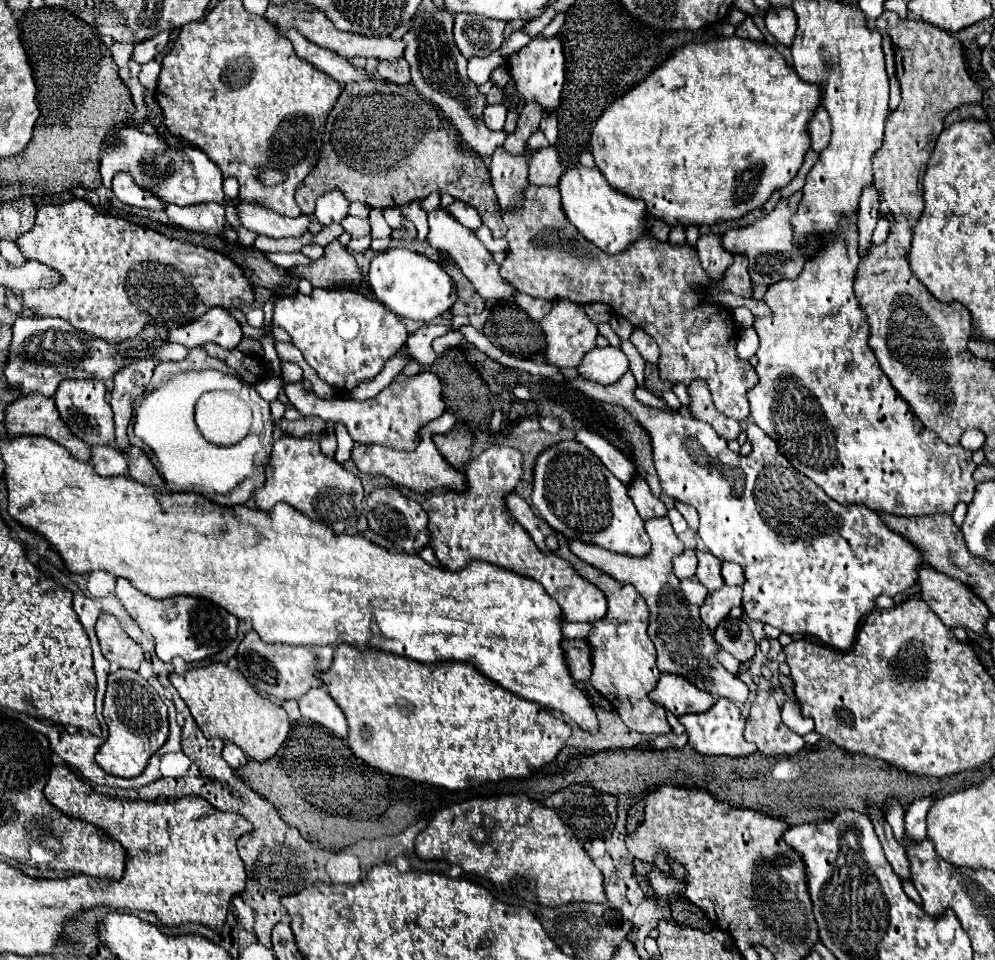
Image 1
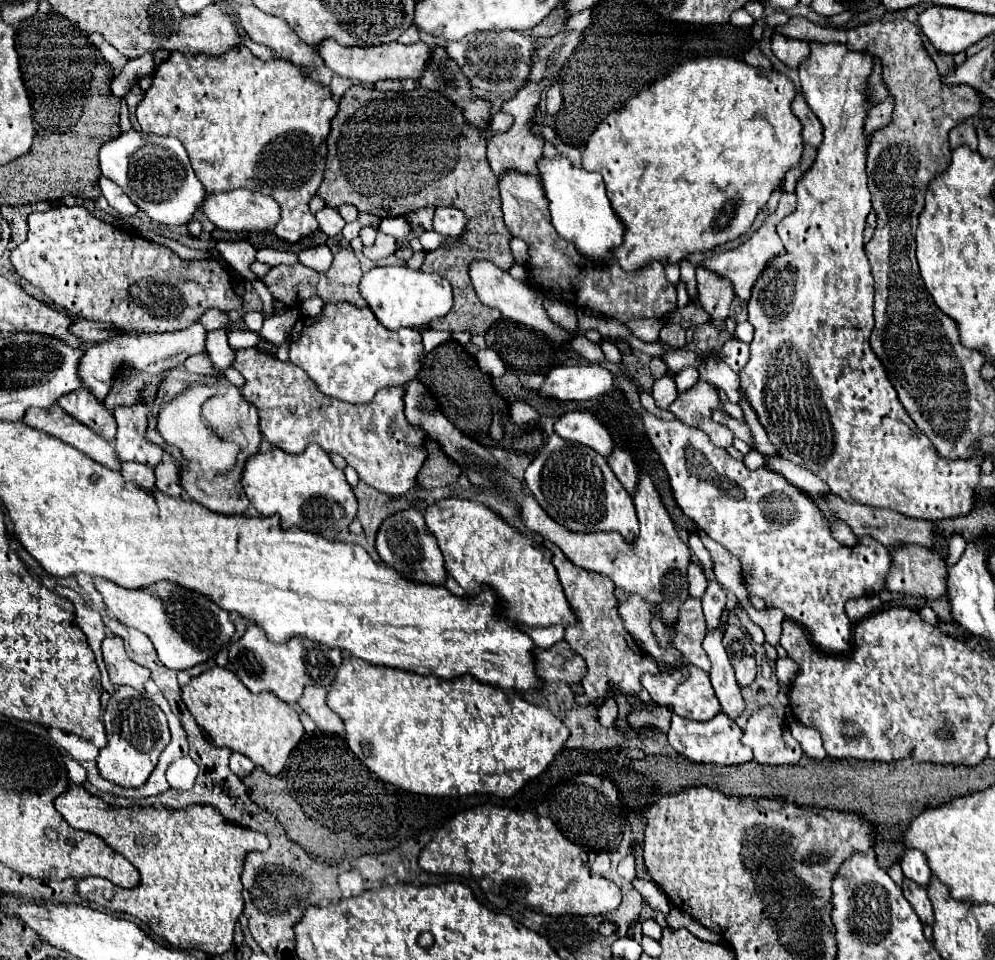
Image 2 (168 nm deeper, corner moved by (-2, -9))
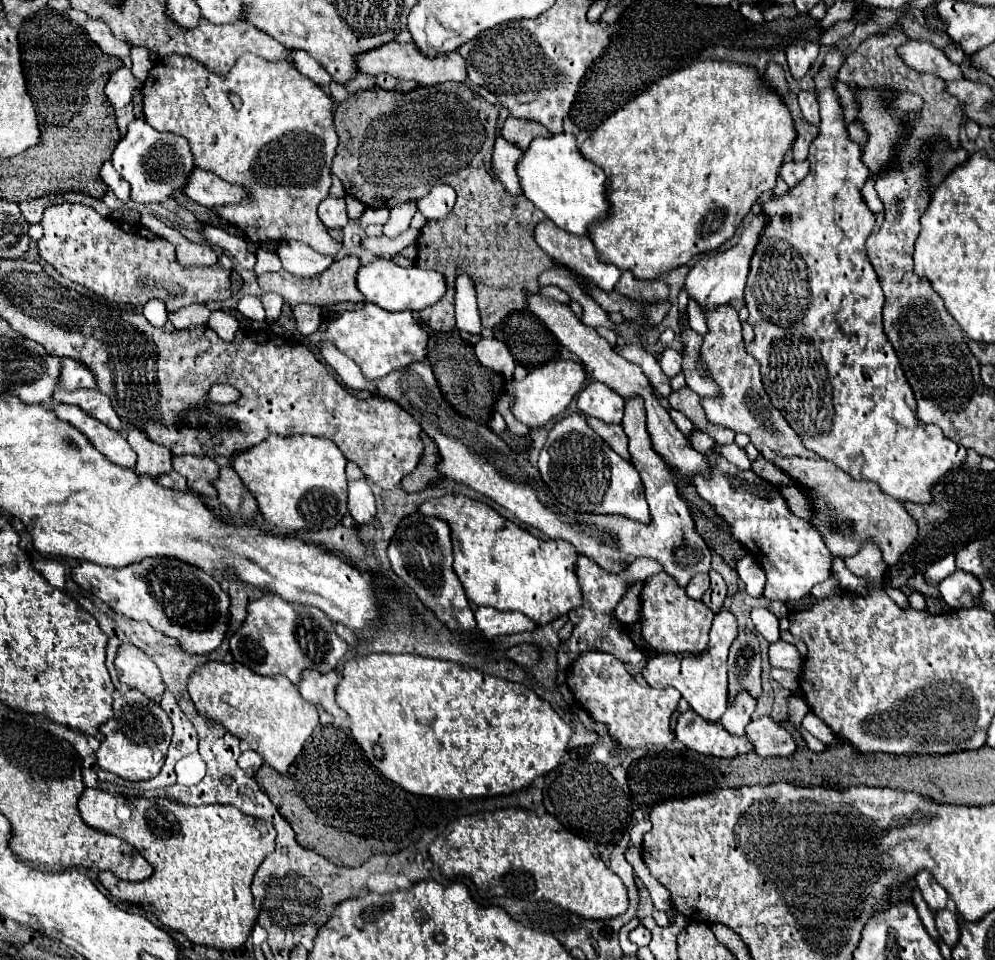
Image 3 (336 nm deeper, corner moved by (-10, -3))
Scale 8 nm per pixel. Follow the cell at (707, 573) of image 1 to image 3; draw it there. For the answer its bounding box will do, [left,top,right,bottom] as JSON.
[641,608,737,722]

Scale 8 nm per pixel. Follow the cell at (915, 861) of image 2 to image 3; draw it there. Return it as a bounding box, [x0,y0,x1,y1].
[915,870,949,912]

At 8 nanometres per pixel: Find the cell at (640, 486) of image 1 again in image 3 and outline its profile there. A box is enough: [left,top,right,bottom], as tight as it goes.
[587,418,629,460]

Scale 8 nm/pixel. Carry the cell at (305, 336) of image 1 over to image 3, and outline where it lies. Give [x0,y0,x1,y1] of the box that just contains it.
[309,302,429,381]

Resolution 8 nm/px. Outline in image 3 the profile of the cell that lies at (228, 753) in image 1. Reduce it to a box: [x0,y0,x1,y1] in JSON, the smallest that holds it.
[239,750,263,776]

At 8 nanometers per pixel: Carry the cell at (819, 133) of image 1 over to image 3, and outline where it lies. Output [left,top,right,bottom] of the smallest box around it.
[799,92,821,126]

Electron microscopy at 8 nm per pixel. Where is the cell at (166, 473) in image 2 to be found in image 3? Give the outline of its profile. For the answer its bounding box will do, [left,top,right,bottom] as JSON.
[173,456,219,502]

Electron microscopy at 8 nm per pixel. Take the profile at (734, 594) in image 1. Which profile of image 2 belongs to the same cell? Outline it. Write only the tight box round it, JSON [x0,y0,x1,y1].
[703,610,745,720]

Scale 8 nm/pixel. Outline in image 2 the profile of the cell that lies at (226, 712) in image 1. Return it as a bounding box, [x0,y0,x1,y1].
[181,666,303,776]

